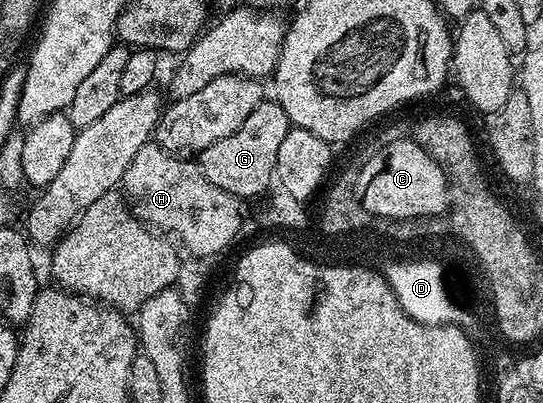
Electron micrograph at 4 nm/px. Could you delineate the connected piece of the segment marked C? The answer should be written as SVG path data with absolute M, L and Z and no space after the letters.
M406 138L391 140L384 146L379 165L372 170L367 185L362 185L358 197L365 210L387 220L439 217L449 207L449 185L441 165L417 141Z

